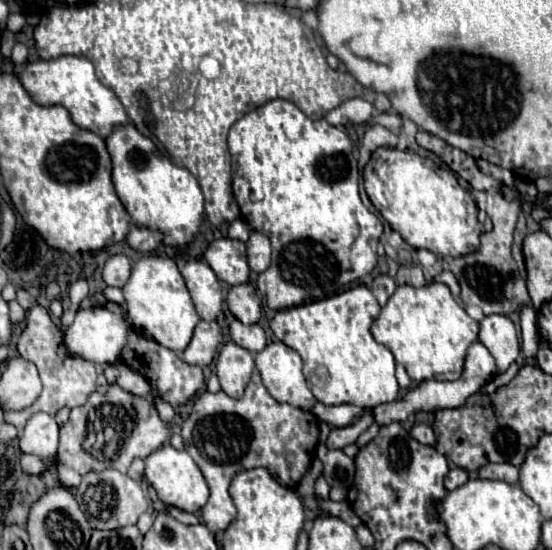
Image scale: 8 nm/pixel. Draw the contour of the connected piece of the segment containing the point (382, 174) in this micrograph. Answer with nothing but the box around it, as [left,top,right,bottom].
[363,147,483,256]

